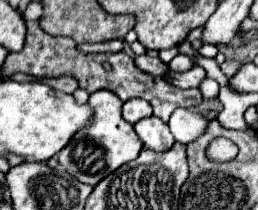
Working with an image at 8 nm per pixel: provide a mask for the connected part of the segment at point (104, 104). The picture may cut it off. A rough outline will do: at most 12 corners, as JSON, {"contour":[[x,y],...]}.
{"contour":[[112,91],[92,93],[92,127],[58,161],[94,187],[144,145]]}

